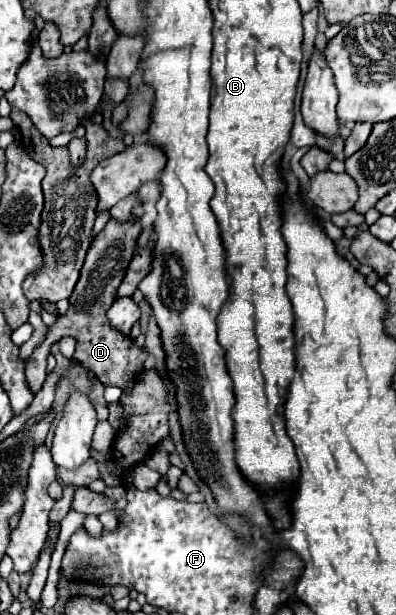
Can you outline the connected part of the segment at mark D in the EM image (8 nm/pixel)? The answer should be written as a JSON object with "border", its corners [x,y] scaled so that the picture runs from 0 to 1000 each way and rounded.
{"border":[[[326,353],[321,359],[275,356],[265,372],[235,389],[215,431],[205,437],[205,450],[189,463],[184,480],[174,483],[174,502],[164,512],[144,519],[119,538],[114,554],[78,574],[68,584],[68,623],[78,626],[78,636],[93,639],[114,620],[114,597],[124,567],[139,554],[149,554],[164,545],[179,545],[194,551],[189,584],[205,590],[210,600],[235,607],[260,626],[295,626],[306,633],[321,633],[341,620],[341,603],[361,597],[371,584],[371,567],[351,564],[326,545],[301,541],[295,535],[280,535],[280,525],[270,522],[270,502],[290,489],[290,476],[311,457],[311,444],[321,441],[321,431],[331,428],[331,418],[346,402],[346,385],[356,382],[356,359],[346,353]]]}

